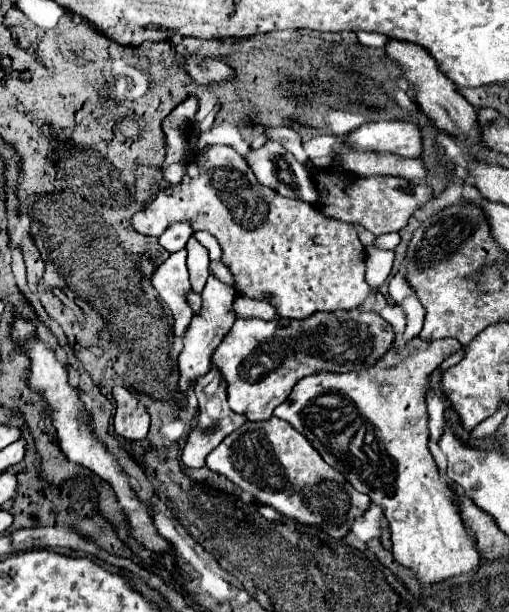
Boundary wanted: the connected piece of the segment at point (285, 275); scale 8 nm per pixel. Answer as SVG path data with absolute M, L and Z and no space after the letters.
M208 145L204 149L204 161L196 179L184 177L176 185L158 187L152 199L132 217L132 225L138 233L148 237L160 237L172 223L188 221L192 231L208 231L222 247L222 263L232 271L236 291L254 299L270 295L270 303L282 317L306 319L316 311L340 311L358 307L370 293L364 281L364 245L356 231L342 221L328 219L312 205L286 199L272 189L258 185L248 163L232 149L224 145Z

